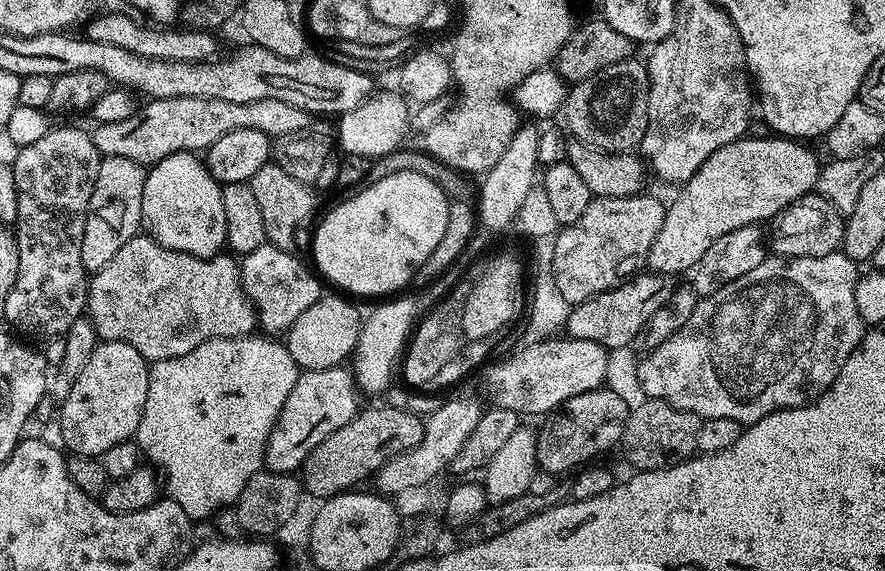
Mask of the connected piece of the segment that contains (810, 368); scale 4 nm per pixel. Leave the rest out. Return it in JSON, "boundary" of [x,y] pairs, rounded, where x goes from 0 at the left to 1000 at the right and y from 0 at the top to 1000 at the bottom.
{"boundary":[[[949,438],[933,445],[929,452],[897,452],[896,448],[866,452],[856,466],[852,466],[847,480],[838,480],[838,487],[816,501],[807,515],[791,520],[790,529],[784,536],[784,550],[780,550],[775,571],[771,571],[766,585],[753,592],[748,606],[744,606],[724,629],[728,632],[719,644],[719,665],[723,671],[724,683],[729,687],[727,692],[734,701],[751,701],[757,711],[782,722],[797,736],[829,732],[829,739],[834,739],[837,746],[856,739],[872,722],[884,720],[885,715],[904,715],[907,708],[921,701],[945,667],[956,627],[965,620],[979,580],[977,564],[969,550],[969,529],[965,529],[965,508],[969,489],[967,469],[969,469],[968,457],[955,448]]]}

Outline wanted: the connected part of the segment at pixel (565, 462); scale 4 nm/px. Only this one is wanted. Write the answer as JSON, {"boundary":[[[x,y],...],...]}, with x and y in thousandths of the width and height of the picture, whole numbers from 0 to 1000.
{"boundary":[[[687,676],[644,697],[614,737],[615,751],[606,757],[606,809],[609,825],[615,828],[642,827],[645,820],[651,823],[672,807],[672,799],[689,790],[692,783],[695,786],[705,764],[711,720],[712,708],[698,688],[690,687]]]}

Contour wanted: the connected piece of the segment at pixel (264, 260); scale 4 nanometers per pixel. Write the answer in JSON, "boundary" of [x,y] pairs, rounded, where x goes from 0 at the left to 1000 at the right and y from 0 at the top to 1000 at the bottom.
{"boundary":[[[301,424],[292,431],[292,438],[275,443],[270,457],[271,499],[276,517],[287,534],[293,573],[299,583],[324,583],[325,574],[332,571],[337,550],[350,543],[350,536],[355,536],[355,529],[363,522],[363,485],[349,464],[348,471],[337,450],[338,447],[320,441]]]}

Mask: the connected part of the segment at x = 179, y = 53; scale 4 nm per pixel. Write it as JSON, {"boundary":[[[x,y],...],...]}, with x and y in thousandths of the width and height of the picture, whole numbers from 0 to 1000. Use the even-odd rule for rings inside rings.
{"boundary":[[[118,21],[114,28],[105,26],[98,37],[101,42],[93,49],[94,61],[106,74],[120,74],[120,81],[133,81],[137,88],[147,88],[147,95],[156,95],[160,102],[174,102],[188,109],[238,105],[245,96],[244,74],[236,61],[238,60],[236,54],[205,53],[206,56],[198,56],[198,47],[194,46],[173,46],[167,39],[157,42],[153,35],[155,33],[153,26],[140,21]]]}

